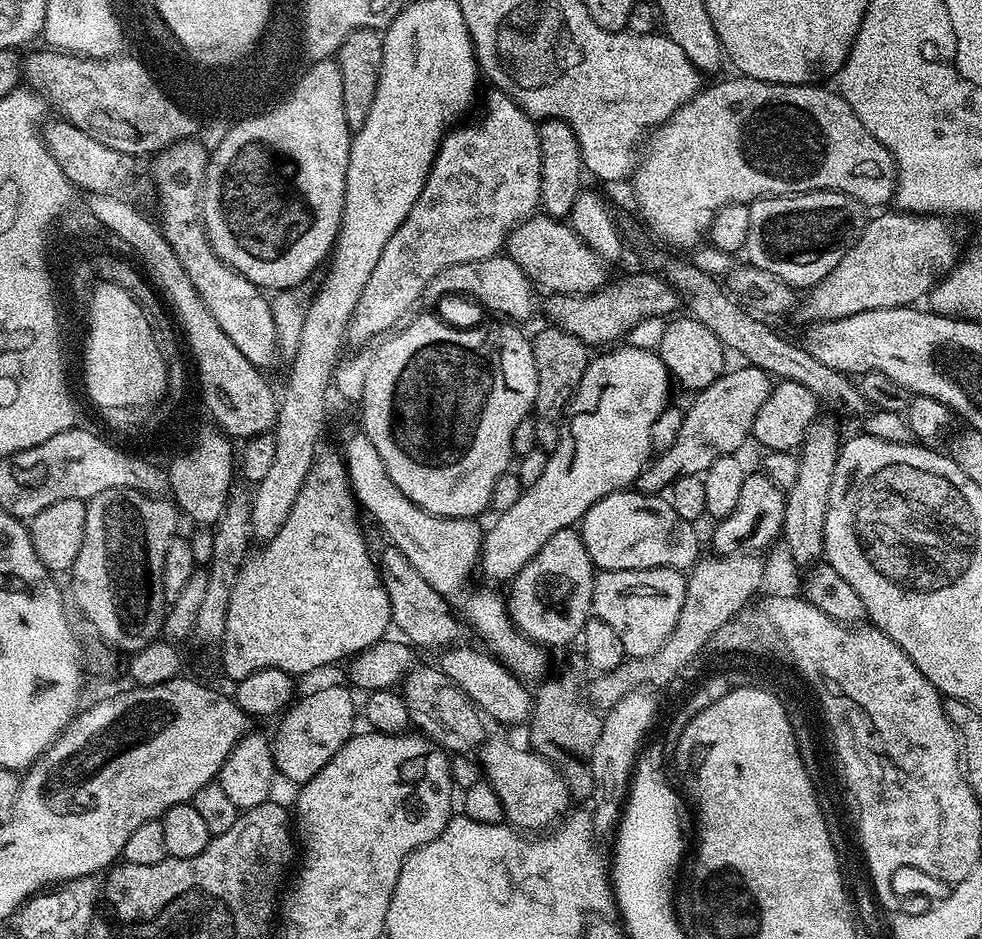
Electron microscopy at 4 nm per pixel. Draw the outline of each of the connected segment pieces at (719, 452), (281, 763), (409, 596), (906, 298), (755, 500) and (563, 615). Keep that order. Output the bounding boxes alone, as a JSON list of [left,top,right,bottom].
[[638,367,774,493],[272,684,358,786],[378,546,466,650],[804,210,962,321],[712,471,785,555],[506,527,597,648]]

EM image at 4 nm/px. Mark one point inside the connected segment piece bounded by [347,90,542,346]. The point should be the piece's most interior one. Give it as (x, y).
(486, 179)

